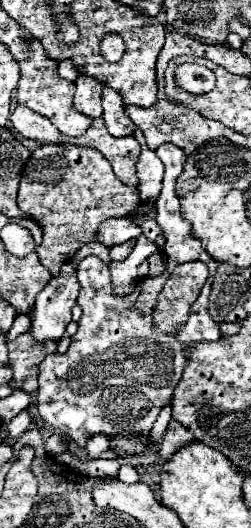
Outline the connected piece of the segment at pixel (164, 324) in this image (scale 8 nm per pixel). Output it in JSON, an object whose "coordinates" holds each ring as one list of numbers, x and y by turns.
{"coordinates":[[202,262,180,264,168,278,164,290,158,296,154,312,154,324,162,332,176,332,188,318,188,310,202,290,202,282,208,278,208,266]]}

